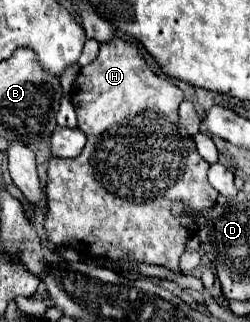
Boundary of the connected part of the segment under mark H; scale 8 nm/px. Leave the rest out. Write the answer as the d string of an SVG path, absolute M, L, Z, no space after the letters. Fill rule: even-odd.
M115 37L107 43L101 43L97 59L93 63L89 63L87 67L83 67L75 79L75 99L73 99L73 89L71 89L71 103L75 105L77 121L79 121L77 127L81 131L85 131L85 135L87 135L85 149L81 151L81 155L77 155L73 159L55 159L55 157L49 159L49 167L47 167L47 217L45 217L45 231L47 231L49 241L53 241L55 245L73 247L81 253L81 257L105 257L105 259L129 257L129 259L139 261L139 263L153 263L153 265L163 265L171 271L179 271L179 257L185 251L185 243L195 235L195 223L185 223L183 217L197 217L201 211L211 209L215 205L217 195L219 195L207 181L209 163L197 153L193 139L187 135L187 131L177 121L177 109L179 109L181 101L183 101L183 91L177 85L173 85L171 81L155 75L133 43L129 43L123 37ZM173 203L187 205L191 209L191 215L171 215Z

